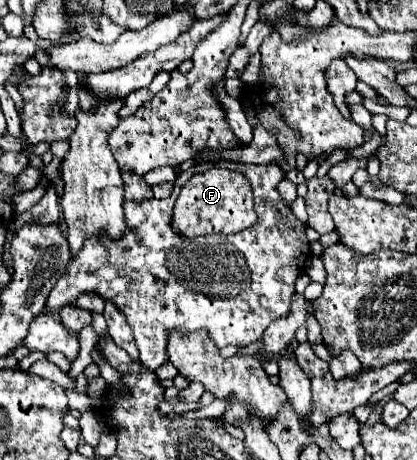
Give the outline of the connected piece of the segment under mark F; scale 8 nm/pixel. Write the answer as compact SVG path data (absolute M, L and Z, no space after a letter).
M208 169L196 173L180 191L180 197L174 203L174 231L180 235L196 237L210 233L238 233L256 223L258 215L254 211L254 197L250 181L228 169Z

